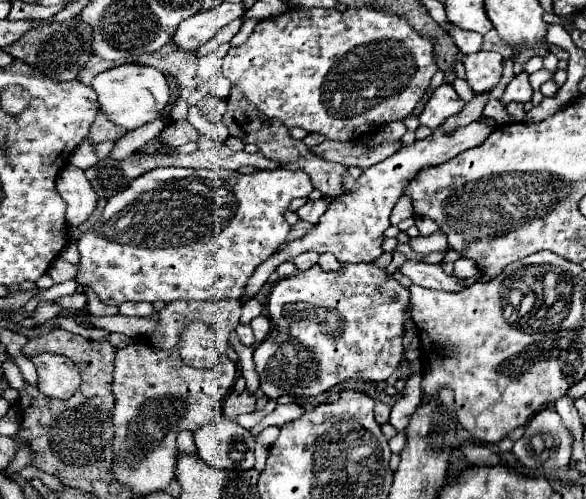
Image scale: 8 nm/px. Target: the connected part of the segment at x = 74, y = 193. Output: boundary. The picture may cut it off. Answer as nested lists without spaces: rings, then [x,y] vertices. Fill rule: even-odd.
[[[66,165],[56,179],[56,189],[68,205],[66,223],[70,227],[78,227],[92,215],[98,195],[92,189],[92,185],[86,179],[82,169],[78,169],[74,165]]]

